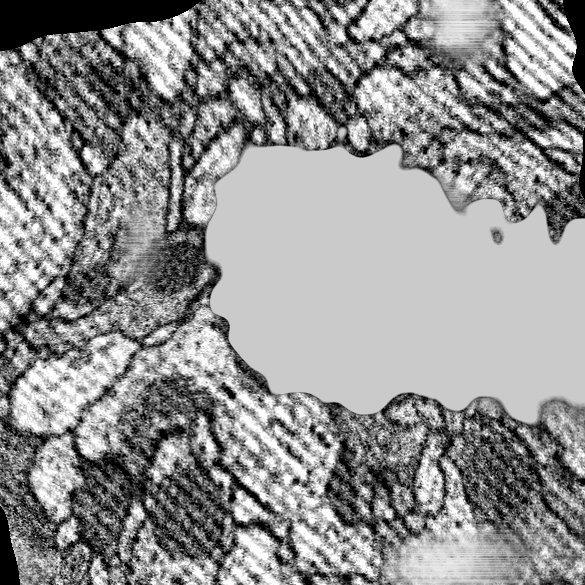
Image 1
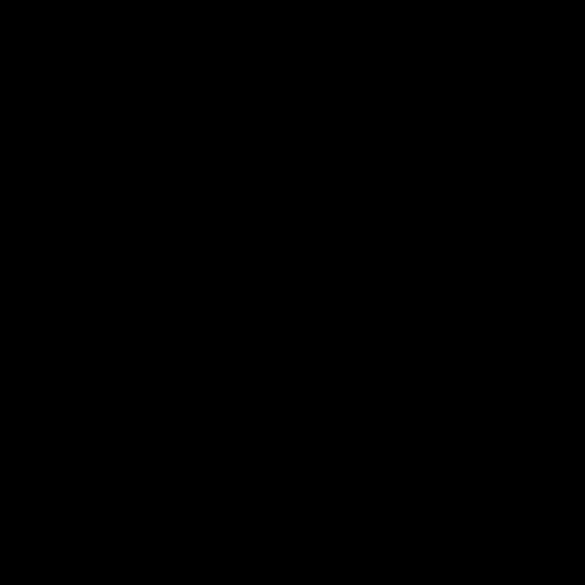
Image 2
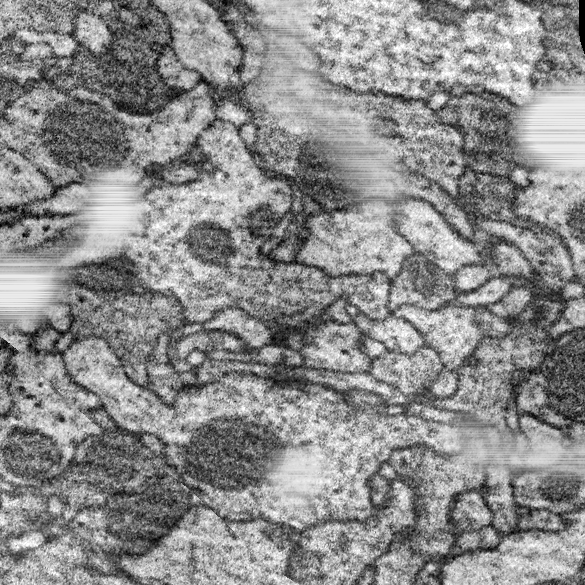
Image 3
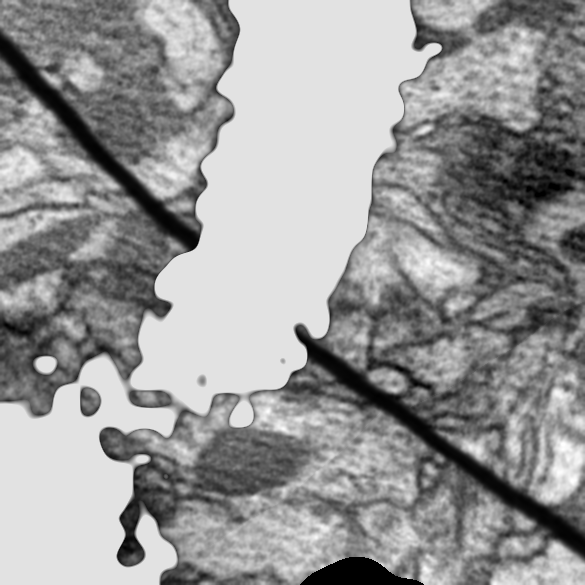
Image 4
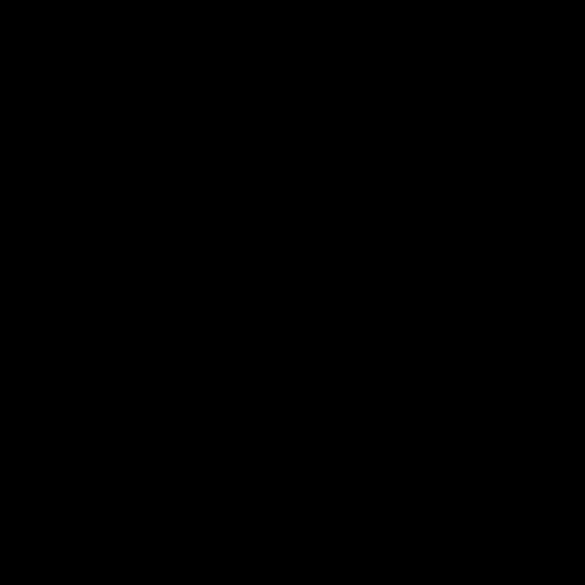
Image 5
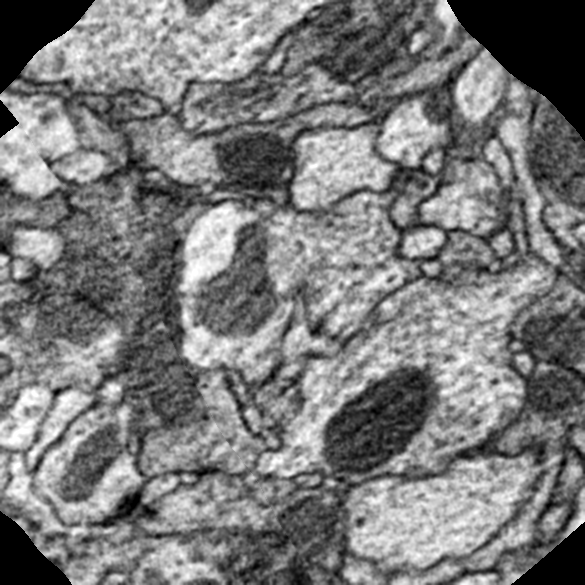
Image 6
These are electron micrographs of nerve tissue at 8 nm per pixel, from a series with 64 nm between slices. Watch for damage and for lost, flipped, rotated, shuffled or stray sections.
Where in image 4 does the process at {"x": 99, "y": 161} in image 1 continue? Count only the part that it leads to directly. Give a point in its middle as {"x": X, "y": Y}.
{"x": 426, "y": 129}

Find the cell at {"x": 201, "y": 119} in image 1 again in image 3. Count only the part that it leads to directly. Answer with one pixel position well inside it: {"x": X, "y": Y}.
{"x": 333, "y": 170}

